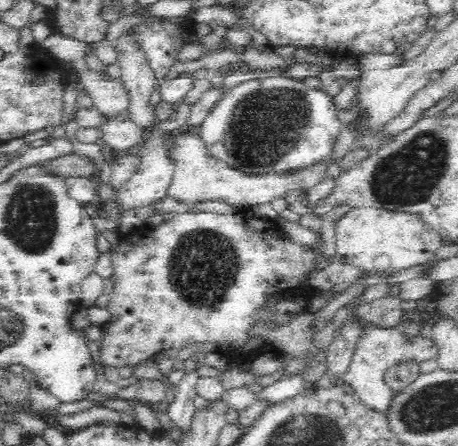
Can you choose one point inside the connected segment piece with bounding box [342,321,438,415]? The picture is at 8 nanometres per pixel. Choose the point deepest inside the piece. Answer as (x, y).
(379, 348)

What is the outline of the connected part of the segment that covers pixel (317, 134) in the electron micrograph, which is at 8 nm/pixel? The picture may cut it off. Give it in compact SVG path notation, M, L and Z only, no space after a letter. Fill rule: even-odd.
M271 76L225 90L198 130L208 154L244 174L266 176L304 170L328 160L341 125L333 99L312 85Z

